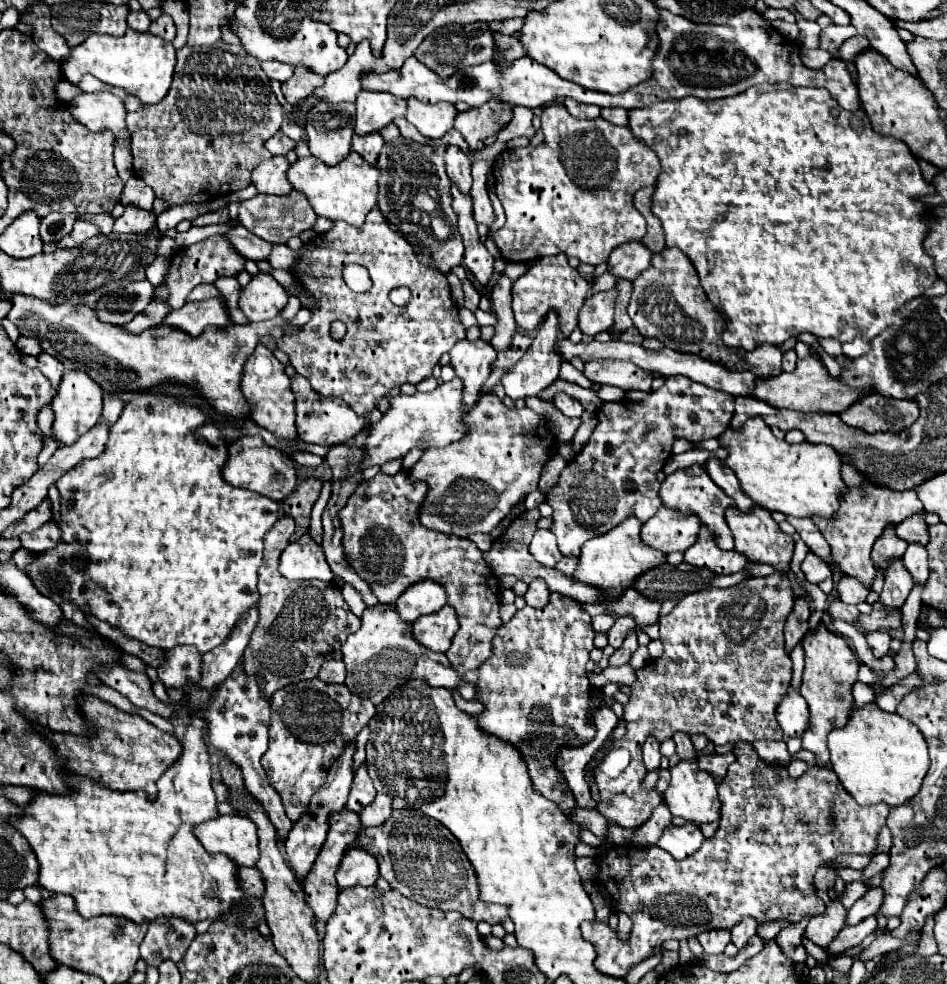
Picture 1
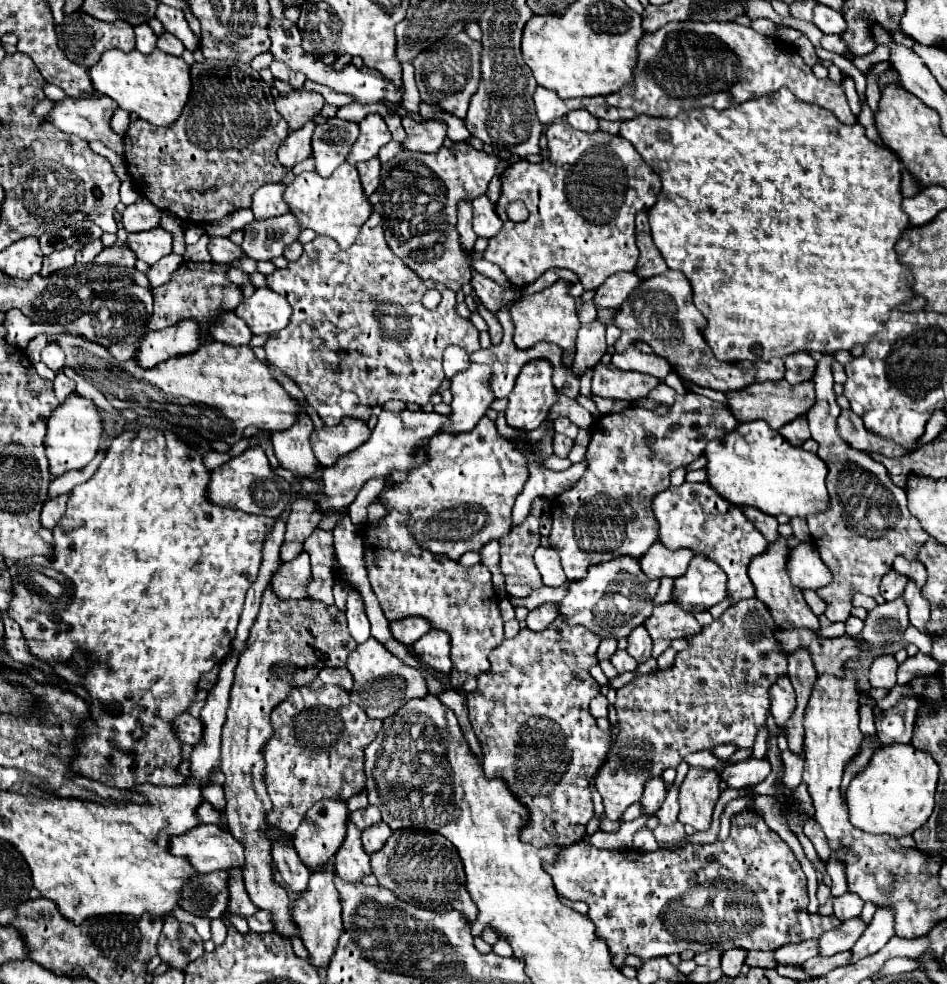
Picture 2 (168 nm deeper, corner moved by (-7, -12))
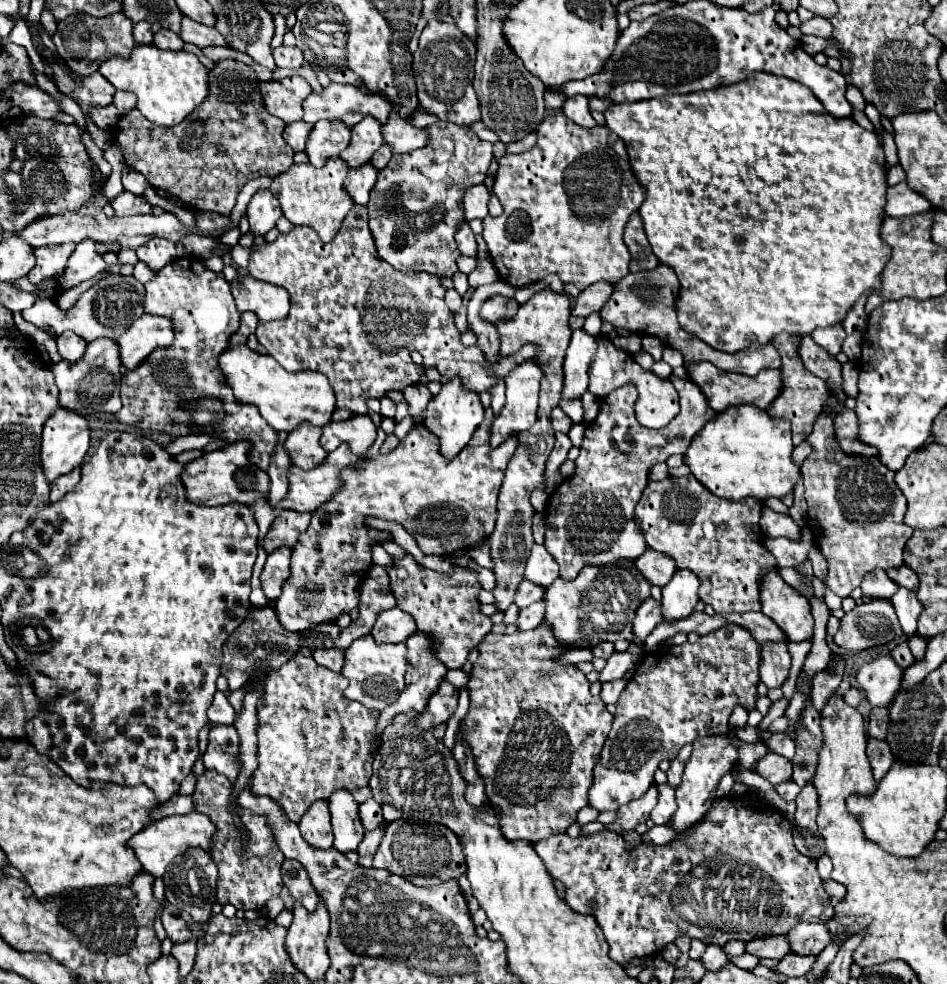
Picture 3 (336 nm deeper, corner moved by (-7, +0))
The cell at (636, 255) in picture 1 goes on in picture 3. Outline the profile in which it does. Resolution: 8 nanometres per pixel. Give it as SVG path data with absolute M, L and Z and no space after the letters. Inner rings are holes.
M598 281L598 283L586 287L580 293L580 297L576 297L572 313L574 315L590 315L594 311L600 311L606 305L606 301L610 299L612 291L614 291L614 283L610 283L610 281Z

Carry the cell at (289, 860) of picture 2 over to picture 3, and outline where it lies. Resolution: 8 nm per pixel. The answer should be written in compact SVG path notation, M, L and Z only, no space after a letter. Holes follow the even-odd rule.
M284 859L282 877L284 877L284 885L288 887L292 897L298 903L302 903L308 911L314 911L314 907L318 903L318 895L314 891L314 885L310 883L310 877L306 875L306 869L294 859Z

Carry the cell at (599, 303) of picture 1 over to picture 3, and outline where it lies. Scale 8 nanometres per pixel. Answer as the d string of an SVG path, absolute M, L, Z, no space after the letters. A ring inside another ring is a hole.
M584 329L572 331L572 341L564 359L564 391L562 397L582 397L588 389L588 369L594 359L598 343L596 337L586 333Z

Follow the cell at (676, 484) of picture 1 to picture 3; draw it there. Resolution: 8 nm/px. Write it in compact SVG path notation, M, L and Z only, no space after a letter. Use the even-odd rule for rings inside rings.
M694 475L674 479L668 477L664 481L650 481L638 501L634 517L638 519L648 547L670 555L676 561L678 569L690 569L702 579L700 599L714 607L718 615L726 613L746 613L760 611L758 583L760 575L770 567L776 567L774 555L764 545L764 535L760 531L760 509L762 503L758 499L744 499L742 503L734 503L710 493Z

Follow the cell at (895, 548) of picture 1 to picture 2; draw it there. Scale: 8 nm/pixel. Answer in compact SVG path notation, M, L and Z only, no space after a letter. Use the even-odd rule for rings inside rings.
M890 571L882 577L882 583L880 583L880 593L886 601L894 601L902 595L904 587L906 587L908 579L904 575L898 575L896 571Z

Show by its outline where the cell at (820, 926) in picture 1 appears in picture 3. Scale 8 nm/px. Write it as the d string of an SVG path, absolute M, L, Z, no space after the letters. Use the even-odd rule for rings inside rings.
M768 935L762 939L752 939L746 943L746 951L750 951L756 957L770 957L770 959L782 959L790 953L788 935Z

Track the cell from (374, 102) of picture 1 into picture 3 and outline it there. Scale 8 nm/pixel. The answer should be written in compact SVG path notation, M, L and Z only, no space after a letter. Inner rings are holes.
M366 115L360 123L352 127L352 141L350 145L340 153L342 159L350 167L358 167L372 159L372 153L384 143L382 139L382 123L374 119L372 115Z

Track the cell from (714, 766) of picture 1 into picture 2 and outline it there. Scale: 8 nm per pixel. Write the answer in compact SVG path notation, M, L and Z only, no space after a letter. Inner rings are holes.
M750 757L746 761L728 765L722 771L722 779L728 783L728 787L748 789L748 787L754 787L754 785L762 783L770 775L770 771L772 771L772 767L766 759Z

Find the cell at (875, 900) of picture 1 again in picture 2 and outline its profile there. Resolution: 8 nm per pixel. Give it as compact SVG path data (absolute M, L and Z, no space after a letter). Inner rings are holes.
M854 917L854 919L844 921L838 929L822 933L818 937L818 955L830 957L830 955L840 953L840 951L850 951L864 929L866 929L864 923L858 917Z

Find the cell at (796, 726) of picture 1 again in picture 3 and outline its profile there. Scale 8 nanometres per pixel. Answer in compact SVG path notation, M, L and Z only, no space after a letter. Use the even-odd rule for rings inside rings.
M764 645L760 679L768 689L780 689L790 673L790 653L786 645Z

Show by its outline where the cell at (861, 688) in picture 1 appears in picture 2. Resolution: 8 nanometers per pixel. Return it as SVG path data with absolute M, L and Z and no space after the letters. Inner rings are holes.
M870 705L860 707L860 731L864 733L864 737L876 737L876 725Z

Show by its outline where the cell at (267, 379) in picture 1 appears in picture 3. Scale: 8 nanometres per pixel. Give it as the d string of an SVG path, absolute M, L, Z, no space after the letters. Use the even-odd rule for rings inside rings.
M306 421L300 423L298 429L288 433L284 441L284 449L296 467L310 469L322 463L322 459L326 459L328 453L318 443L320 435L322 435L322 427L314 427L312 423Z

